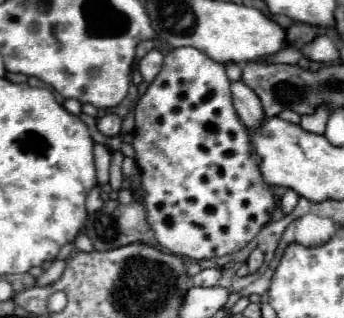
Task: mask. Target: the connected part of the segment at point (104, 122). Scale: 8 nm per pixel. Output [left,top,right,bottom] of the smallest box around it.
[98,113,122,137]

